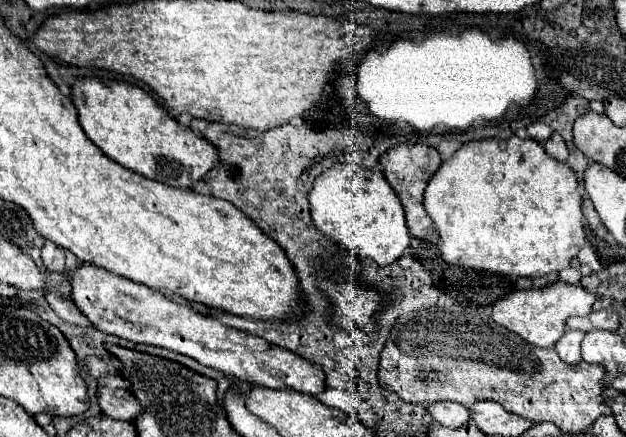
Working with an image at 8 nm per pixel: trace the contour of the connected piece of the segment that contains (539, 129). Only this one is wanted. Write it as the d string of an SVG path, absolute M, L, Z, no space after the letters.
M538 122L538 124L530 124L528 126L528 134L536 140L536 142L546 142L548 138L550 138L550 134L552 134L552 128L548 126L548 124L542 124L542 122Z

